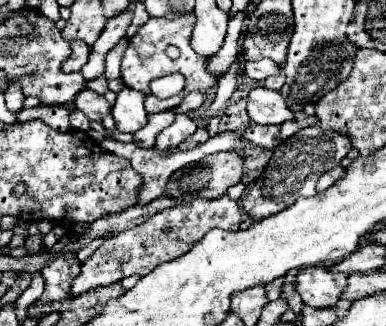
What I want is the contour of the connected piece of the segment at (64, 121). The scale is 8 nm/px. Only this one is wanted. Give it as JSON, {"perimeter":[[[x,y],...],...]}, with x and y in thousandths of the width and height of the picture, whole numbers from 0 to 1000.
{"perimeter":[[[98,322],[88,334],[57,334],[41,353],[47,377],[67,377],[83,365],[109,365],[119,383],[130,383],[145,402],[176,402],[181,396],[181,340],[161,328],[135,328],[135,322]]]}

